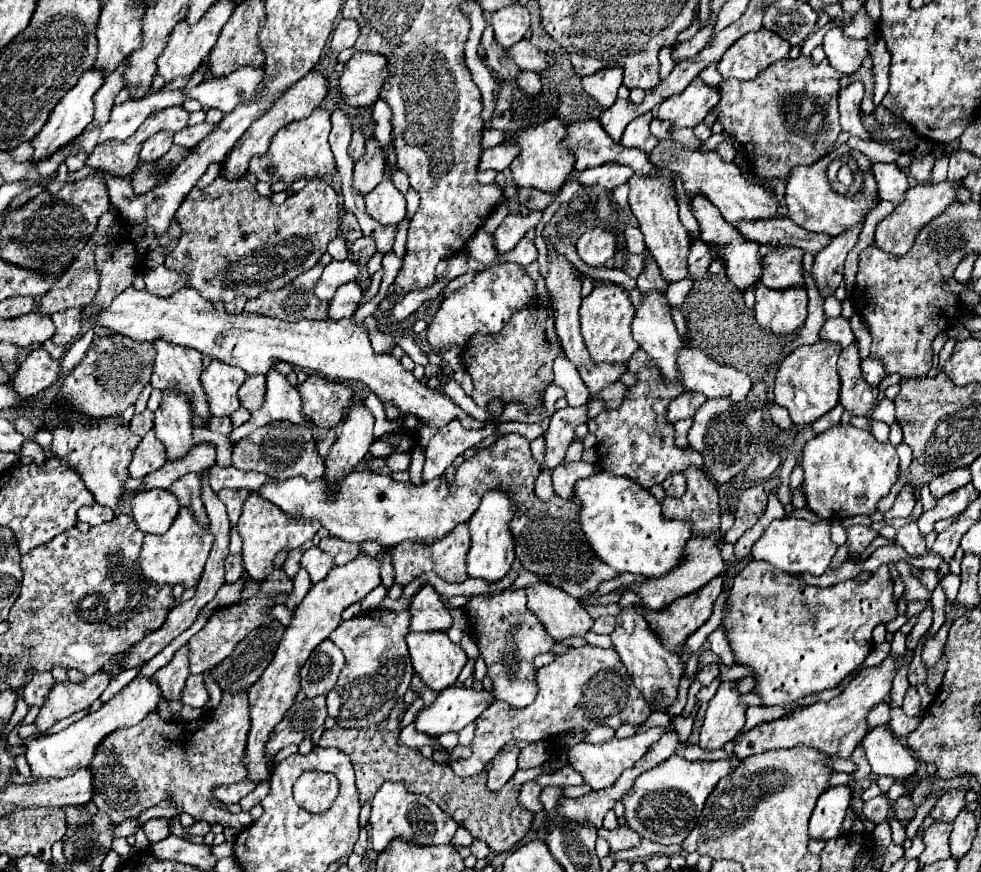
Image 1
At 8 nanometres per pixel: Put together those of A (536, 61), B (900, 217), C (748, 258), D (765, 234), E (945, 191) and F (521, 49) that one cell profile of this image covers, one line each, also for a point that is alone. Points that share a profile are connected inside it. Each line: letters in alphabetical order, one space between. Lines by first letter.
A F
B E
C
D

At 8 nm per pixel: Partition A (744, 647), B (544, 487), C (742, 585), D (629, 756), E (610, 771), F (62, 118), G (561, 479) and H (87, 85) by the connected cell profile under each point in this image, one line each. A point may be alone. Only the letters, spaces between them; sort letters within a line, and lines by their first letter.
A C
B
D E
F H
G

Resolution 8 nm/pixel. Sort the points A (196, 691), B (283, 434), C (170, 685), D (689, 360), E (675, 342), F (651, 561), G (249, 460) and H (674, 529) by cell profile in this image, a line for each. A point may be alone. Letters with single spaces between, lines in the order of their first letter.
A
B G
C
D
E
F H

